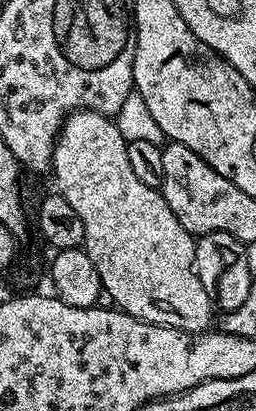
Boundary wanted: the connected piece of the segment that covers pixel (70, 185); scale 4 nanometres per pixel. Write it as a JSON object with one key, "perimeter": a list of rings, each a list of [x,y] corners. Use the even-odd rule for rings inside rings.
{"perimeter":[[[73,111],[66,118],[65,123],[62,124],[62,134],[59,135],[58,142],[54,145],[52,176],[54,175],[55,181],[58,182],[57,194],[62,195],[64,201],[68,201],[68,205],[72,205],[72,209],[76,209],[80,221],[84,221],[84,250],[88,253],[88,257],[92,257],[92,265],[96,265],[96,273],[100,273],[103,292],[108,296],[108,299],[110,295],[111,300],[109,299],[109,302],[117,310],[126,311],[132,317],[136,317],[145,323],[155,323],[161,327],[175,327],[177,331],[205,332],[211,326],[210,311],[212,312],[212,304],[208,293],[204,293],[204,285],[200,285],[200,277],[194,268],[195,236],[190,235],[188,229],[184,229],[184,225],[180,225],[180,221],[176,221],[176,213],[172,213],[172,209],[168,209],[168,201],[164,201],[161,190],[157,187],[144,185],[144,181],[139,181],[136,178],[136,173],[132,173],[126,144],[126,139],[120,137],[120,129],[114,124],[111,116],[101,115],[95,111]]]}

